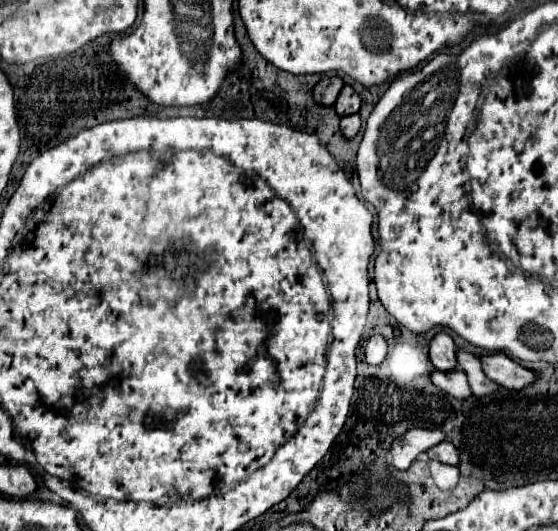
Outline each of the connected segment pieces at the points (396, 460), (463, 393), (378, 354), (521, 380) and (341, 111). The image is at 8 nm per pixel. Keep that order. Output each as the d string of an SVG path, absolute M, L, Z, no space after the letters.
M411 428L403 436L397 436L393 440L389 448L391 466L397 470L407 470L419 452L425 452L443 440L445 440L445 434L441 434L441 430Z
M433 370L429 378L437 388L441 388L447 394L451 394L453 398L463 398L465 400L465 398L471 396L467 376L461 370L447 370L447 372Z
M375 334L365 342L365 360L369 364L381 364L385 360L385 354L387 354L387 340L383 336Z
M489 354L489 356L479 356L479 358L485 370L485 376L503 388L521 390L535 382L535 374L529 368L517 364L505 354Z
M343 86L337 102L335 102L335 110L339 116L349 116L349 114L357 114L361 106L361 98L359 94L351 88L351 86Z

